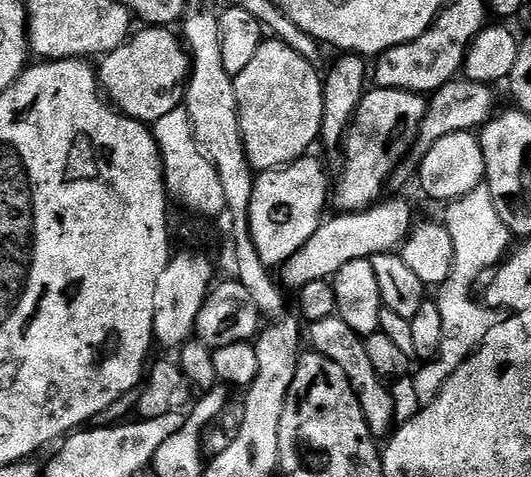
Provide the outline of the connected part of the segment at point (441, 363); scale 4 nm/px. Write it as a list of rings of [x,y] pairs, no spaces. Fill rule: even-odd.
[[[486,186],[478,187],[470,194],[451,201],[447,208],[446,227],[450,238],[454,238],[454,266],[448,281],[438,288],[444,338],[436,359],[420,366],[411,377],[414,390],[418,393],[418,402],[422,406],[434,402],[442,386],[446,386],[448,379],[472,357],[472,353],[498,323],[497,313],[477,297],[477,301],[472,297],[472,287],[483,272],[491,273],[510,252],[510,233],[502,218],[498,218],[498,210],[494,210],[494,198],[490,198],[490,190]]]

